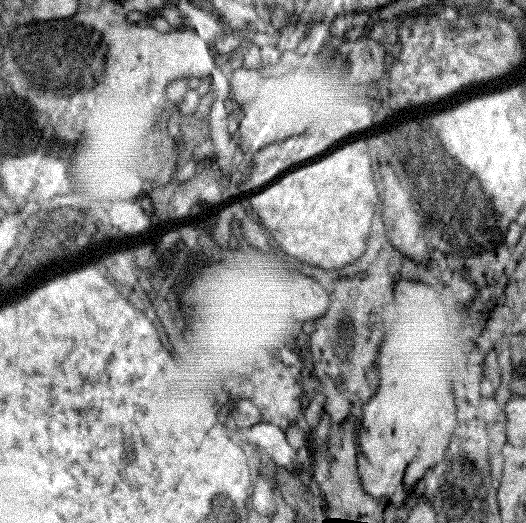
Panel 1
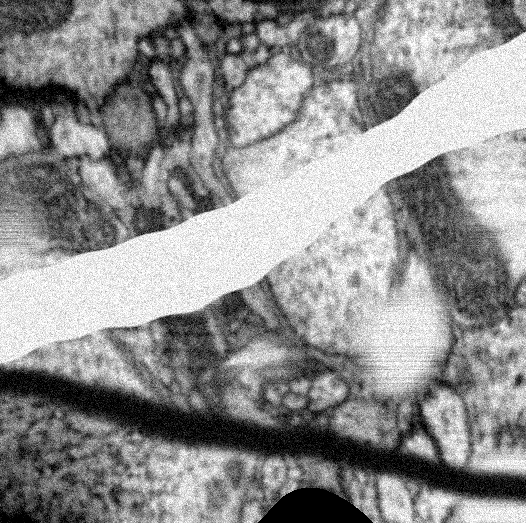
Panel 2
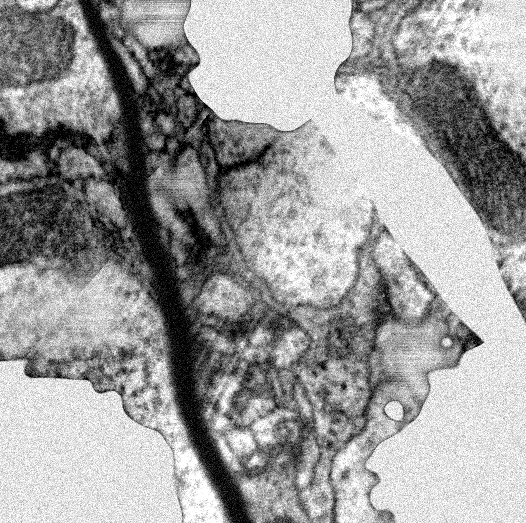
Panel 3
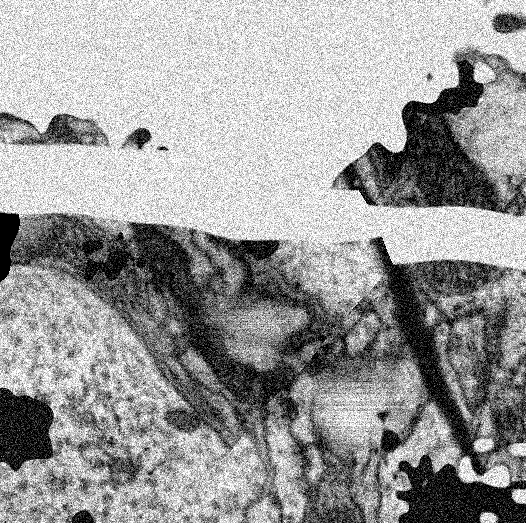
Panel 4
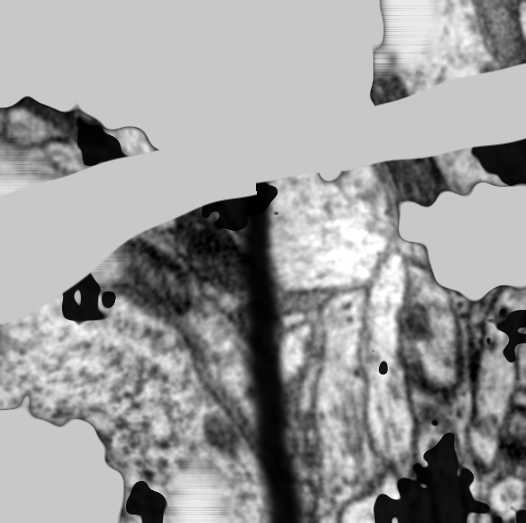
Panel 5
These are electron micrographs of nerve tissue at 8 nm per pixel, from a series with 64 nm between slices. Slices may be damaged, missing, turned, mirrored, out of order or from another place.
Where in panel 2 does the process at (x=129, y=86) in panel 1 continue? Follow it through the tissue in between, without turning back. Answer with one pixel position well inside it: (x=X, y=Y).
(x=68, y=20)

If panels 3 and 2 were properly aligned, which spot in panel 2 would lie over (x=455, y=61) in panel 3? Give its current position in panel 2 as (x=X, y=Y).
(x=412, y=66)

